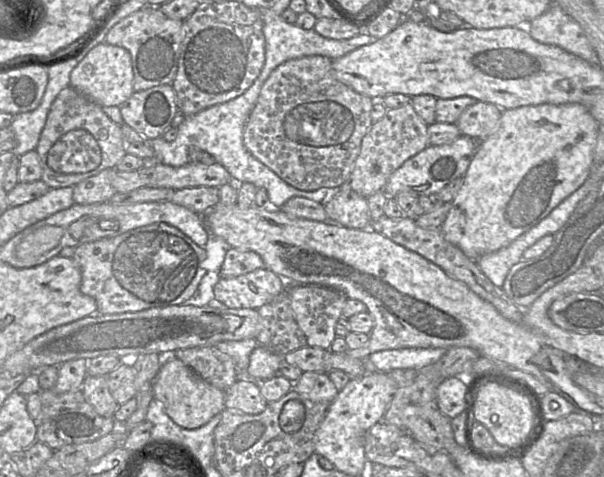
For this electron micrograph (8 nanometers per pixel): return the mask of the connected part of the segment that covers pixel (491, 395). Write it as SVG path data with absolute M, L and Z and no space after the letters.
M495 383L485 384L479 389L474 405L474 418L488 429L496 446L510 451L521 449L530 440L536 424L528 397Z

